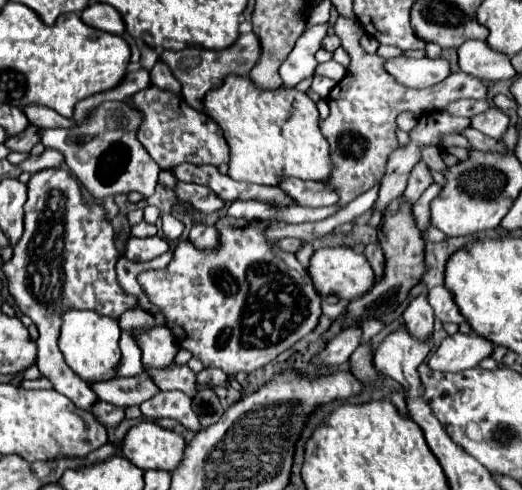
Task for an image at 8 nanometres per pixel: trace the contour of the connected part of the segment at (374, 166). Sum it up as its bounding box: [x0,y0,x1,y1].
[319,16,489,204]

